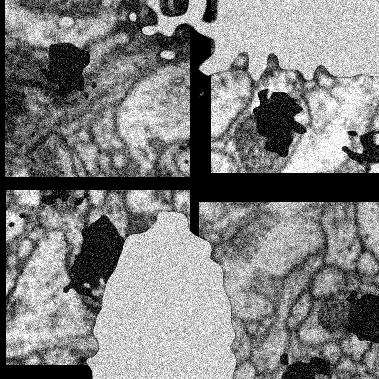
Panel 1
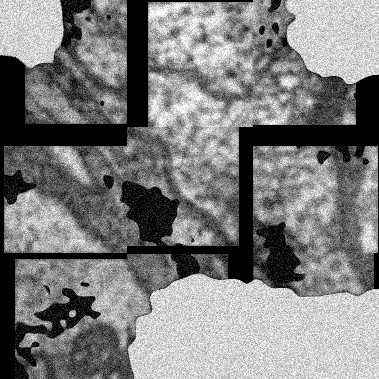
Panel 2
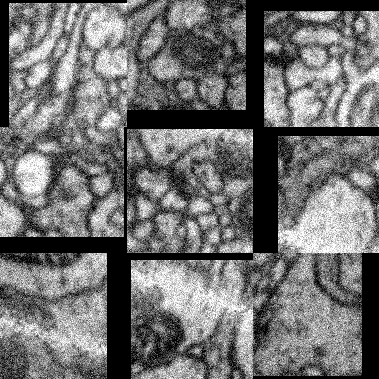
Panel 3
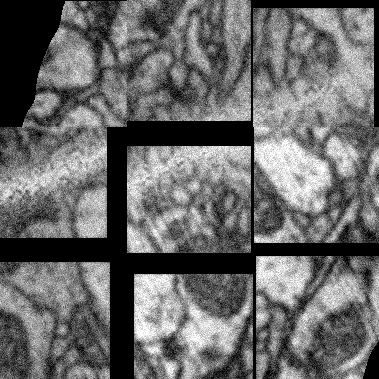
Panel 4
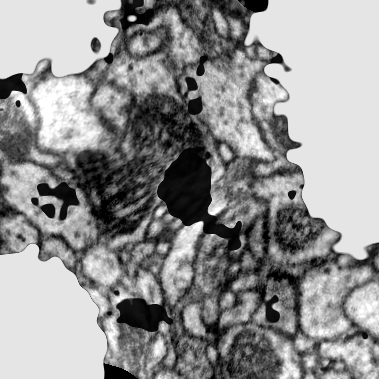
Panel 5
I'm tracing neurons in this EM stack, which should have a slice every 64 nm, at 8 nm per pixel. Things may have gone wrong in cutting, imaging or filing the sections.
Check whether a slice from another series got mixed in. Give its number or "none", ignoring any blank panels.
2

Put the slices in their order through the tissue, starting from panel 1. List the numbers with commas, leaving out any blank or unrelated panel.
1, 3, 4, 5

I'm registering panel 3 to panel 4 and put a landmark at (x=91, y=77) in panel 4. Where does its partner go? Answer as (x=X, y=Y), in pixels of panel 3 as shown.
(x=26, y=221)

